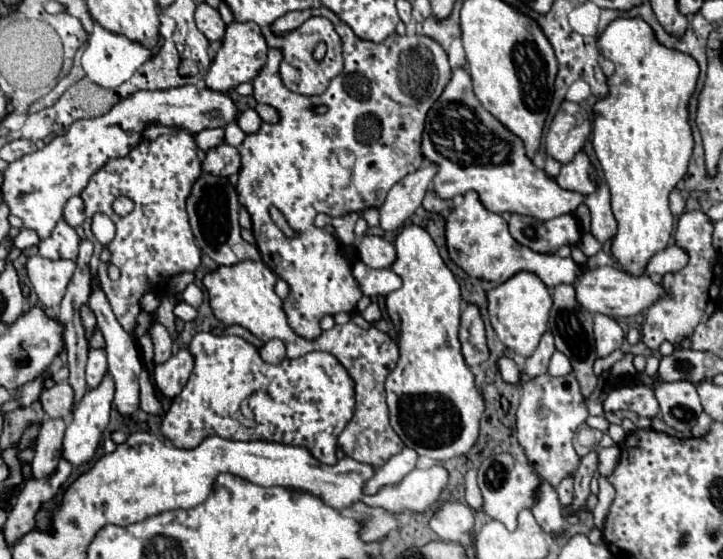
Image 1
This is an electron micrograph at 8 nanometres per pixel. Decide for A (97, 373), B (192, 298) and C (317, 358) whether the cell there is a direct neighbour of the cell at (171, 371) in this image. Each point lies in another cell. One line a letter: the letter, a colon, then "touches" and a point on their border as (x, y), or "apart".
A: apart
B: apart
C: touches (188, 377)

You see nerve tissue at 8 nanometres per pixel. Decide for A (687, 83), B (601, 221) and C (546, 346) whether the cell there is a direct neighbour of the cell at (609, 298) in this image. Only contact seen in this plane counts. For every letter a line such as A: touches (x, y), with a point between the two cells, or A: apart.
A: touches (630, 273)
B: apart
C: apart

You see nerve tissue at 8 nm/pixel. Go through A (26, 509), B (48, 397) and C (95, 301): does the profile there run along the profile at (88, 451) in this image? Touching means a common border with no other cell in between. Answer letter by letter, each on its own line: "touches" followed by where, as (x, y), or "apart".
A: touches (68, 460)
B: touches (71, 414)
C: touches (114, 388)

